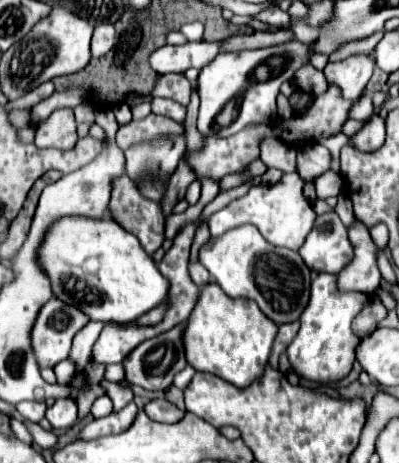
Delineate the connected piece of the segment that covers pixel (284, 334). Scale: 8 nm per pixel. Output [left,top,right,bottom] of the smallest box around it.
[269,322,299,366]

